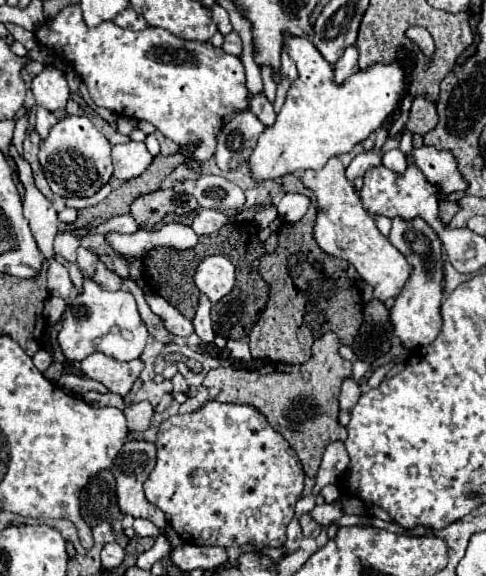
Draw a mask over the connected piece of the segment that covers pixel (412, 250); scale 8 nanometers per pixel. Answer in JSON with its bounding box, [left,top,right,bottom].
[388,219,444,349]

